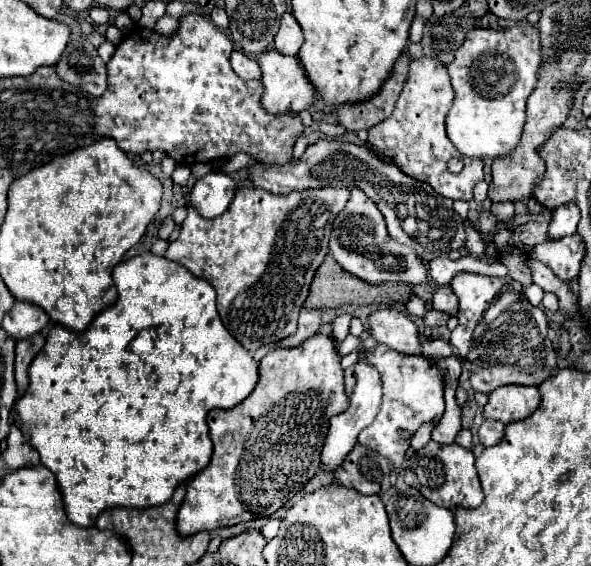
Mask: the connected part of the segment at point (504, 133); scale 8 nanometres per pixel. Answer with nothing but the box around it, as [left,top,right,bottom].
[446,28,542,158]

